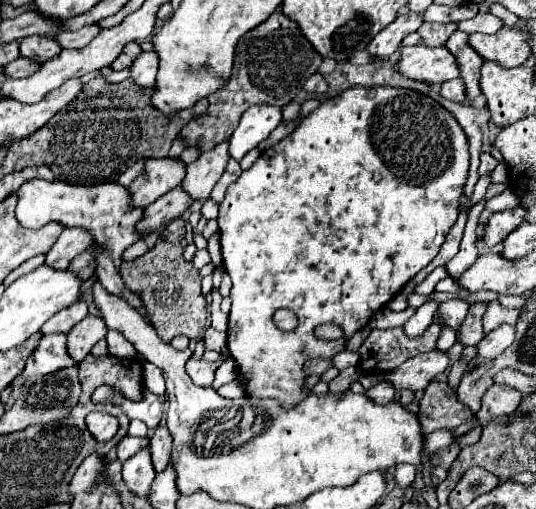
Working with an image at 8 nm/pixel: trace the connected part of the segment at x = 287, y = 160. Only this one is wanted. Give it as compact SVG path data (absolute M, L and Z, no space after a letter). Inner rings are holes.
M352 87L344 91L342 95L324 101L314 113L310 113L300 127L296 127L286 139L276 143L274 147L266 149L260 159L248 169L242 171L238 181L228 187L224 201L220 203L220 215L218 215L218 225L220 225L220 241L222 241L222 261L224 261L224 271L232 279L232 309L230 309L230 321L228 321L228 351L230 357L236 363L238 375L242 377L244 391L250 397L260 397L260 399L278 399L286 409L296 407L302 399L306 399L308 389L304 387L308 373L304 373L304 363L298 363L300 357L312 357L312 359L330 359L336 353L344 351L346 339L354 335L358 329L366 327L370 317L380 311L394 295L402 291L402 287L420 271L424 269L440 251L440 245L446 241L446 235L450 227L458 219L458 207L460 207L460 197L464 191L466 175L468 175L468 165L470 165L470 155L468 155L468 141L462 131L462 127L456 123L456 119L442 109L434 99L408 91L408 89L392 89L392 87ZM278 309L290 309L298 317L298 327L292 333L280 331L272 315ZM322 323L336 323L342 327L342 339L336 341L322 341L314 335L314 329Z

